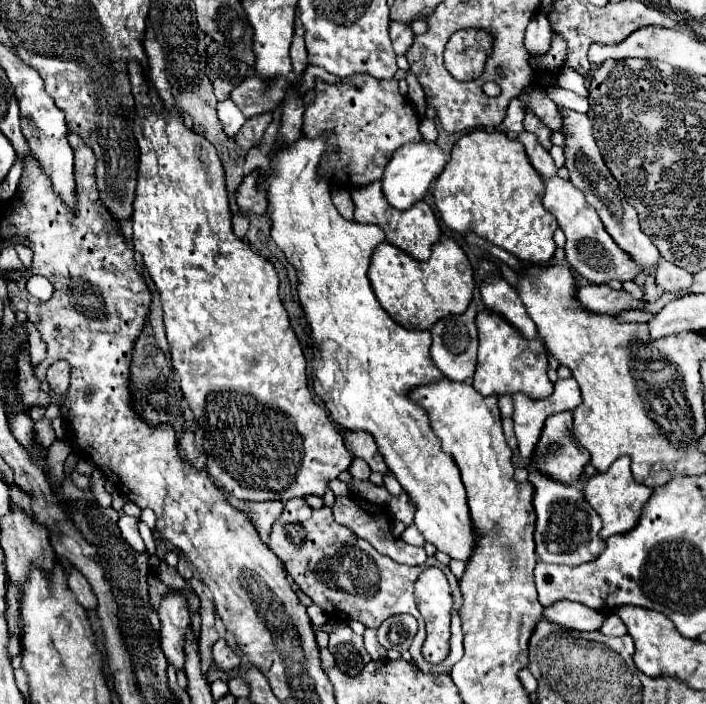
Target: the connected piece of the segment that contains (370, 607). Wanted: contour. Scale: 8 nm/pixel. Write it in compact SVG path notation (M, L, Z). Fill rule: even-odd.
M289 499L279 519L273 523L267 543L269 549L283 561L285 571L299 585L299 589L305 595L309 595L313 603L319 605L329 619L339 621L355 619L369 629L377 629L391 615L409 613L418 622L418 632L409 648L413 663L423 673L449 673L451 667L463 657L463 633L459 625L461 591L457 579L449 573L449 569L443 567L435 557L427 557L427 561L417 567L395 563L393 559L377 553L367 541L359 539L345 525L339 525L333 519L331 507L311 509L307 519L303 519L301 511L305 507L307 507L305 499ZM427 567L441 567L447 573L451 593L455 595L451 621L451 653L441 665L429 665L423 661L421 648L426 637L425 622L413 601L413 585Z

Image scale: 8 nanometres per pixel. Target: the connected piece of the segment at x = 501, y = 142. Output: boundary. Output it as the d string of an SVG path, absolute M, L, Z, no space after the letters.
M471 131L471 133L463 135L463 137L453 145L453 149L451 149L451 159L449 159L449 163L445 165L443 173L435 179L435 185L433 185L435 205L437 205L439 213L441 213L443 223L445 223L449 229L459 231L461 235L465 235L465 231L471 229L471 231L475 231L479 237L485 237L485 239L491 241L493 245L499 245L499 247L503 247L505 251L513 253L517 259L521 259L521 261L525 261L525 263L533 263L533 265L545 265L545 263L549 263L549 259L551 259L553 253L555 253L553 233L555 233L555 229L557 229L557 219L543 207L543 203L541 203L543 191L545 191L545 183L543 183L541 175L539 175L539 173L533 169L533 165L529 163L529 157L527 157L527 153L525 153L525 147L523 147L517 139L509 139L509 135L499 133L499 131L491 131L491 133L489 133L489 131Z

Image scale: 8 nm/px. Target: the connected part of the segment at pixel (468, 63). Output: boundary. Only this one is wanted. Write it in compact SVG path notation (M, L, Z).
M461 29L451 35L447 47L445 47L445 67L447 71L459 79L459 81L473 81L483 73L485 61L491 55L491 45L493 45L493 35L481 29Z

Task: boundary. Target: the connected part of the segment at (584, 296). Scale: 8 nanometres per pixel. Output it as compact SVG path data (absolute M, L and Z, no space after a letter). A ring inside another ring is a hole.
M583 285L577 289L577 299L595 313L621 313L621 311L635 311L647 305L645 299L635 299L627 291L613 291L607 285Z

